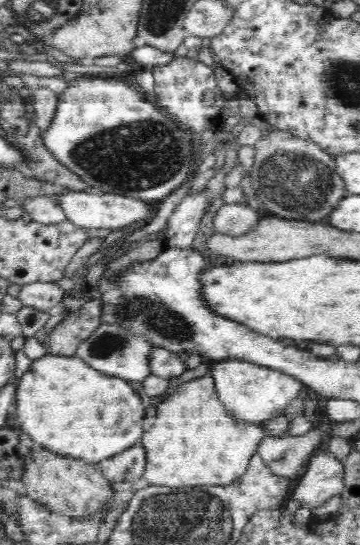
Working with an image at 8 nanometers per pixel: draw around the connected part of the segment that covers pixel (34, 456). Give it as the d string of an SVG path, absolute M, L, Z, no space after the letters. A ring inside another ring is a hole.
M35 446L31 450L25 449L22 457L21 479L26 487L25 495L38 505L43 505L47 511L68 517L83 517L100 510L104 503L109 502L109 499L113 497L114 491L110 486L111 482L92 462L70 455L59 454L59 452L49 450L45 446Z

